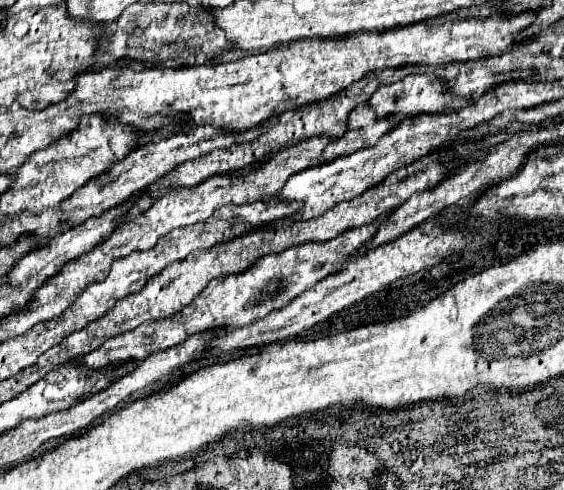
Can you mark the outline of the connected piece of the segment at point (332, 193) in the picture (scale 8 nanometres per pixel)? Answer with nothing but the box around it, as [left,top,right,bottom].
[276,83,512,221]

